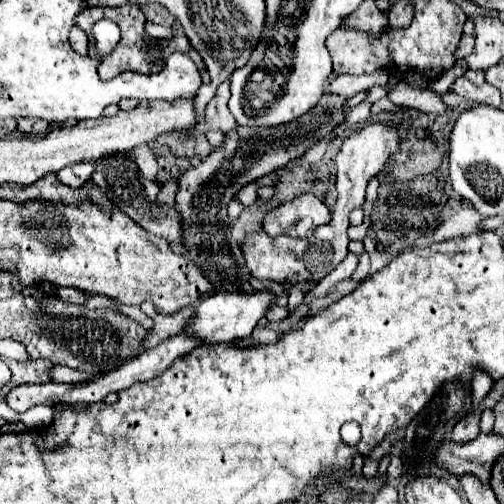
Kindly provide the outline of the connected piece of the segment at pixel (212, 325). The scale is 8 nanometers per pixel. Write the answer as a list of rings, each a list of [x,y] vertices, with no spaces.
[[[217,289],[215,295],[197,303],[195,317],[189,321],[185,333],[203,339],[205,345],[233,343],[235,339],[251,335],[257,321],[265,315],[265,311],[271,303],[275,303],[275,291],[273,289],[261,289],[261,291],[253,289],[249,293],[233,293],[227,289]]]

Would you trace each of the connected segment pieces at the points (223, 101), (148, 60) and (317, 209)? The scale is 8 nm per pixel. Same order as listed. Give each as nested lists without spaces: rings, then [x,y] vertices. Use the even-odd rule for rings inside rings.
[[[229,81],[219,85],[219,89],[213,97],[213,105],[209,105],[209,111],[207,111],[207,123],[197,125],[199,133],[207,133],[209,129],[231,131],[237,125],[233,115],[227,109],[227,101],[229,101]]]
[[[137,5],[85,9],[85,11],[81,11],[81,13],[77,15],[77,21],[79,21],[79,23],[75,23],[75,25],[83,27],[85,31],[89,31],[91,25],[87,25],[87,23],[89,23],[89,21],[97,21],[97,19],[101,19],[101,17],[107,17],[107,19],[115,21],[115,23],[119,25],[119,29],[121,29],[121,39],[119,39],[117,47],[115,47],[109,55],[105,55],[105,57],[99,59],[99,77],[101,77],[101,79],[113,79],[115,75],[119,75],[119,73],[123,73],[123,71],[135,71],[135,73],[143,73],[143,75],[157,73],[157,71],[163,69],[165,59],[167,59],[171,53],[179,51],[179,53],[189,55],[189,57],[197,63],[197,67],[199,67],[199,71],[201,71],[201,75],[203,75],[203,83],[209,83],[209,81],[211,81],[211,79],[209,79],[209,73],[207,73],[207,69],[205,69],[203,59],[201,59],[199,53],[191,47],[189,39],[185,37],[185,33],[183,33],[181,29],[175,29],[175,31],[173,31],[173,37],[169,37],[169,39],[151,39],[151,37],[145,33],[145,29],[143,29],[143,13],[141,13],[141,9],[139,9]]]
[[[303,193],[271,209],[263,219],[263,231],[271,237],[311,237],[319,225],[329,223],[331,211],[313,193]]]

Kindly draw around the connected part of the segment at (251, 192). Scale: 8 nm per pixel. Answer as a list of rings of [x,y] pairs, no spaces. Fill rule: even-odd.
[[[257,183],[243,187],[243,189],[236,194],[236,198],[244,205],[244,207],[252,205],[258,198]]]

